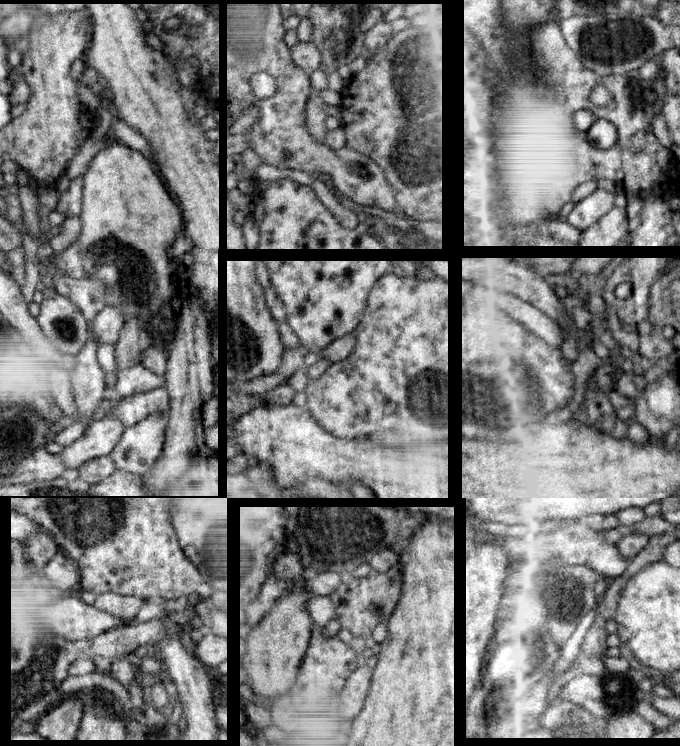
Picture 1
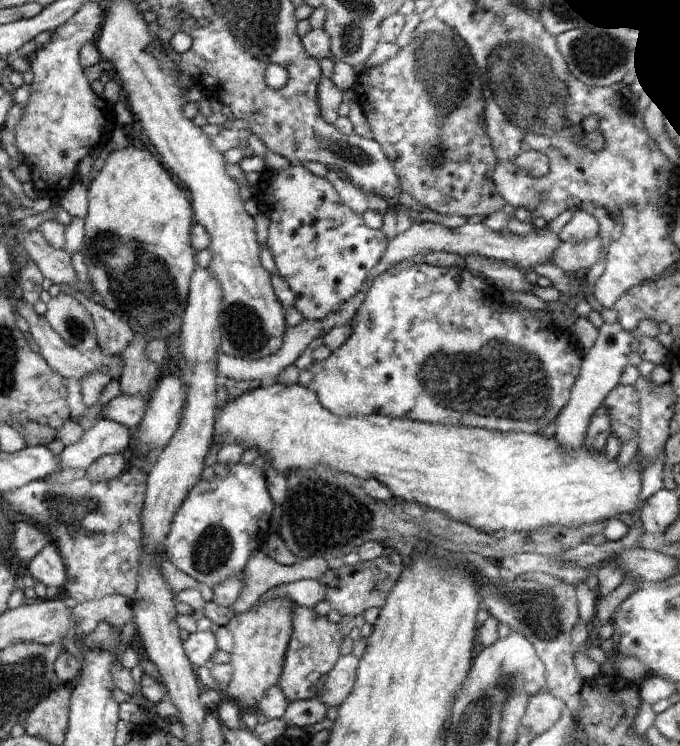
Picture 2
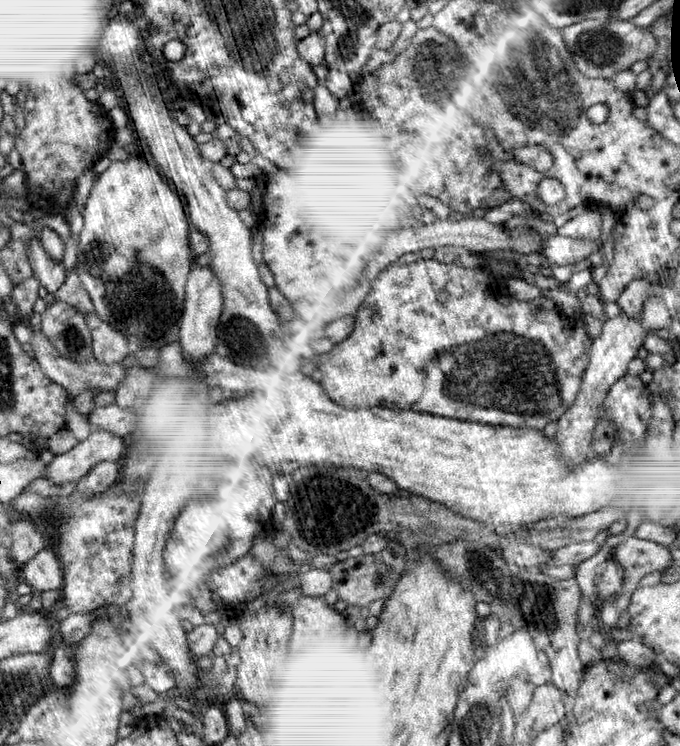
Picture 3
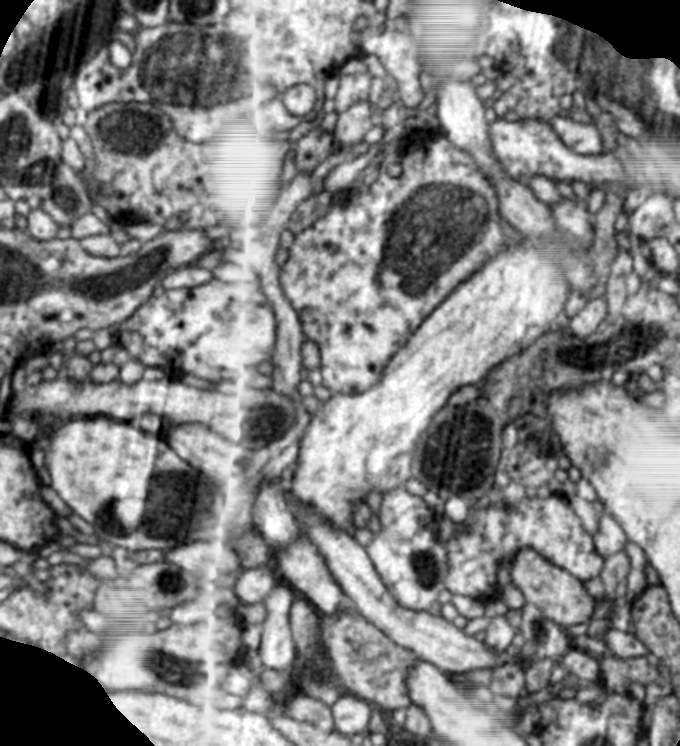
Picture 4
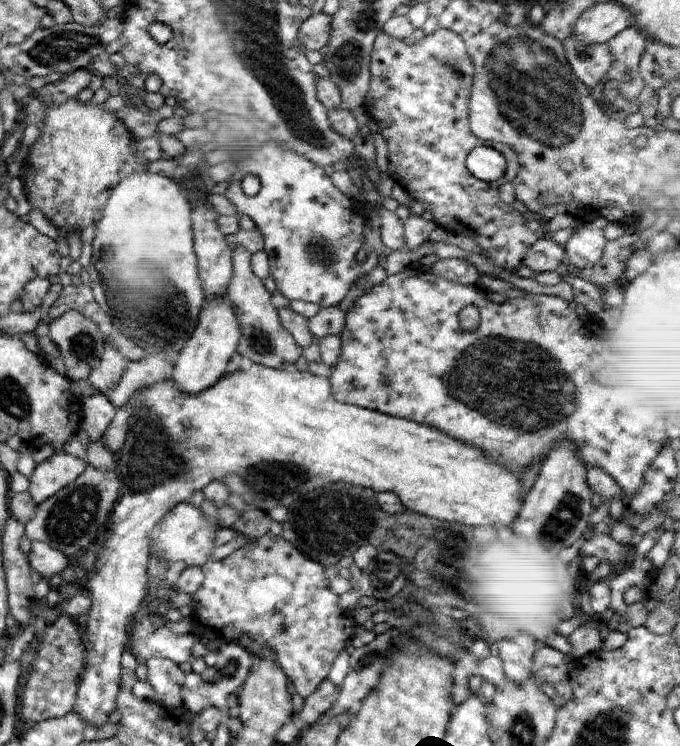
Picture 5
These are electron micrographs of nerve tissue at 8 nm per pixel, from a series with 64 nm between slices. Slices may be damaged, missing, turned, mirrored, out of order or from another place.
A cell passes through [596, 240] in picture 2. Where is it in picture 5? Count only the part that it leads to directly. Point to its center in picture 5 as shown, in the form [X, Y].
[545, 255]

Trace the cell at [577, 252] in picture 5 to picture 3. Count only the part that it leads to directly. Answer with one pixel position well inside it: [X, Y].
[587, 227]

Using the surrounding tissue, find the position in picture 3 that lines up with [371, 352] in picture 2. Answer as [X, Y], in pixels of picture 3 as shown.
[375, 345]

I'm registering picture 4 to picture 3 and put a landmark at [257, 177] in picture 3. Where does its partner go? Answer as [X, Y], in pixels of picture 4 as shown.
[125, 341]

